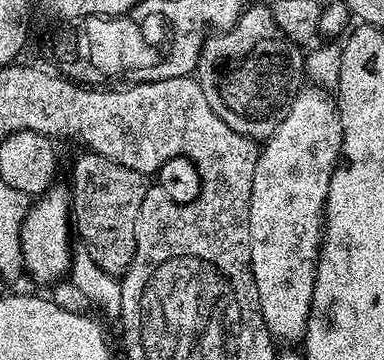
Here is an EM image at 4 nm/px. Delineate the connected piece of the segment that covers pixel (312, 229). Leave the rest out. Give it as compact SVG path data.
M304 87L296 94L294 103L288 108L288 113L278 123L278 127L263 142L260 158L254 167L254 183L250 191L250 263L254 271L254 287L258 287L258 303L262 311L262 319L266 319L266 327L272 332L273 338L280 341L303 342L306 323L310 315L310 307L314 299L314 279L316 278L316 261L320 258L320 243L324 240L324 204L330 191L330 179L334 175L340 160L342 147L342 123L340 112L336 110L336 102L325 90L317 87Z

